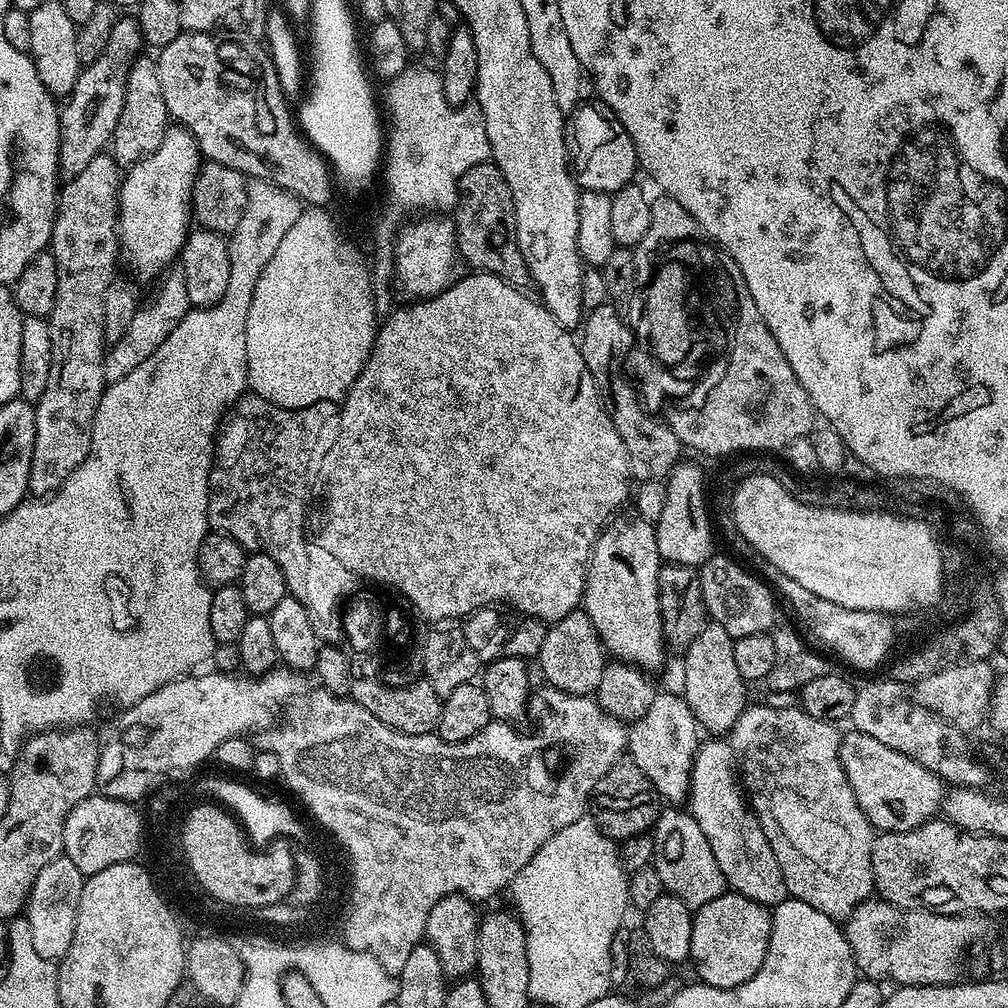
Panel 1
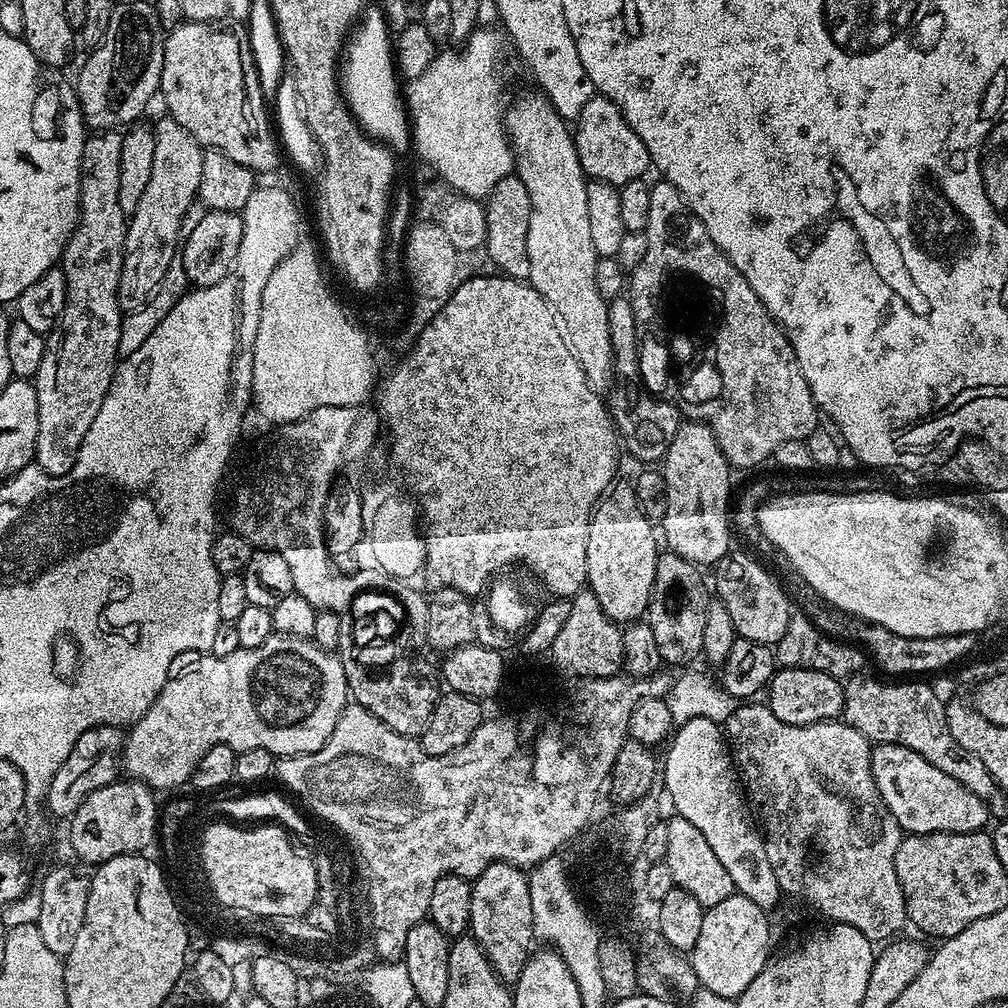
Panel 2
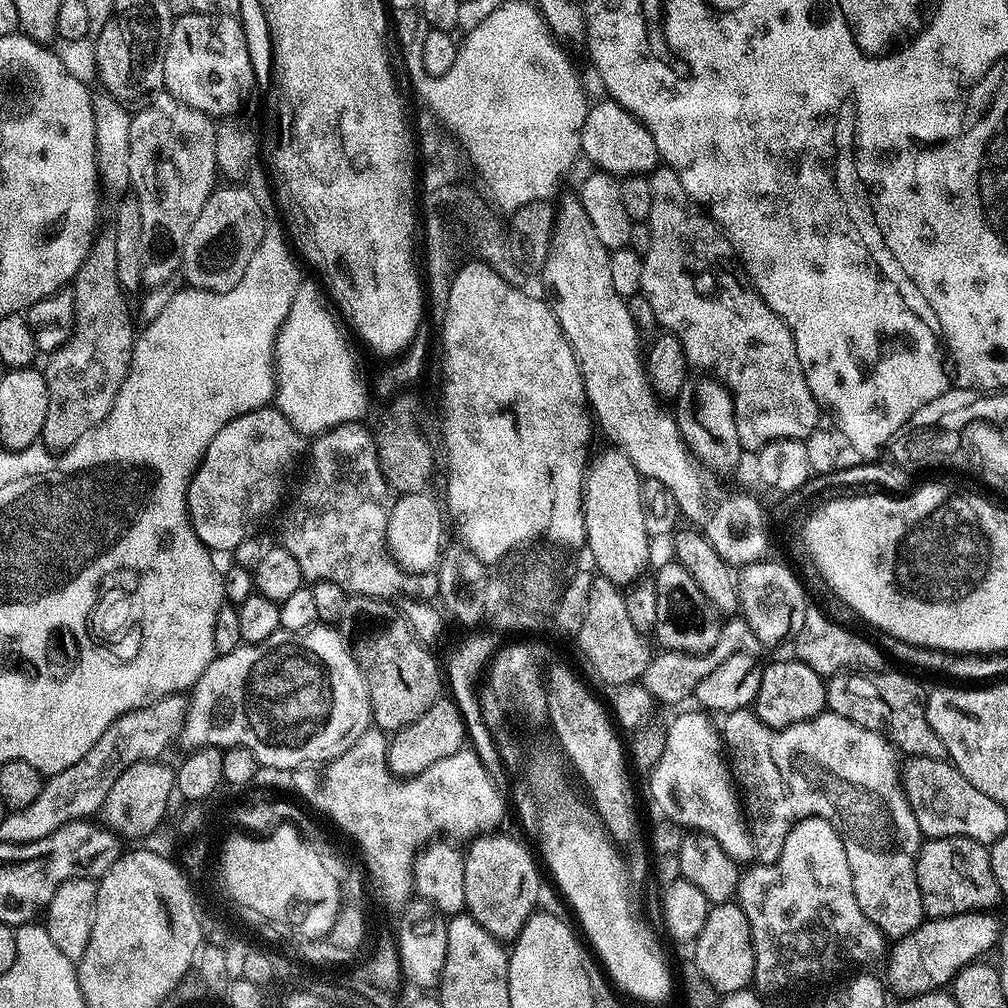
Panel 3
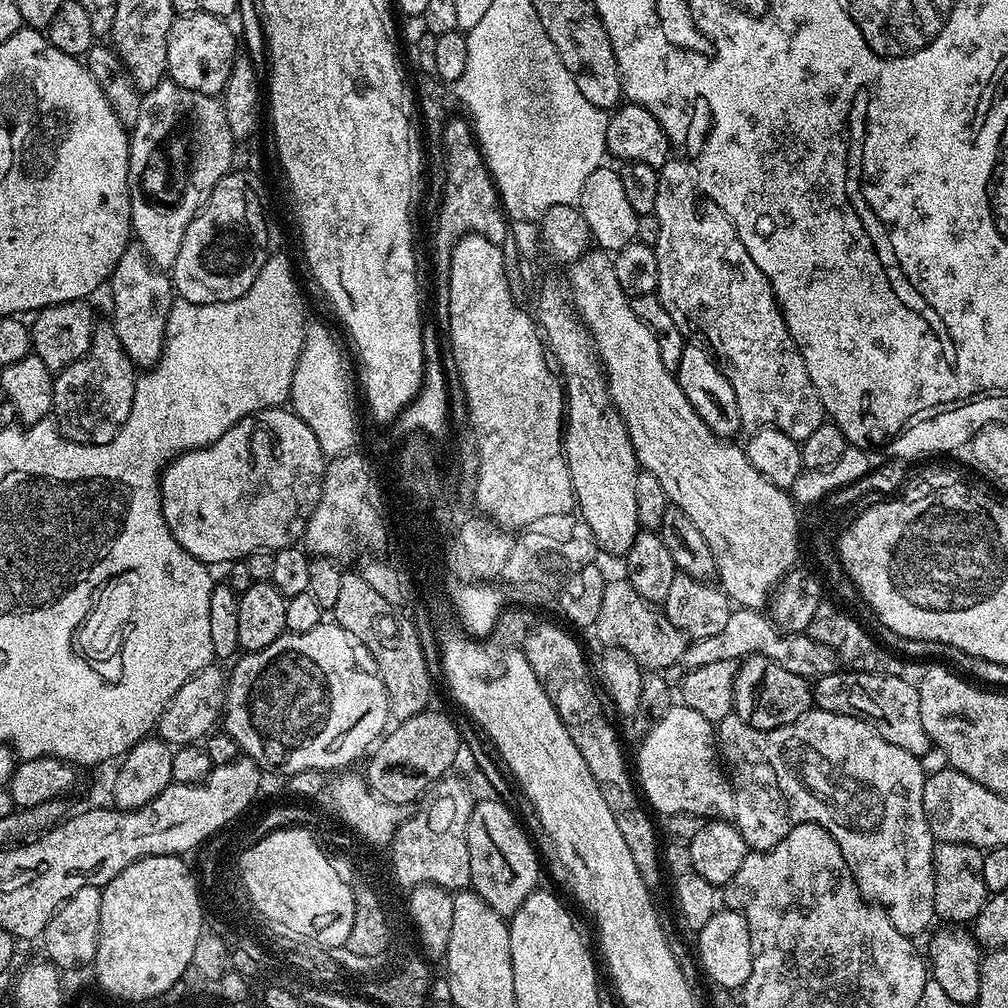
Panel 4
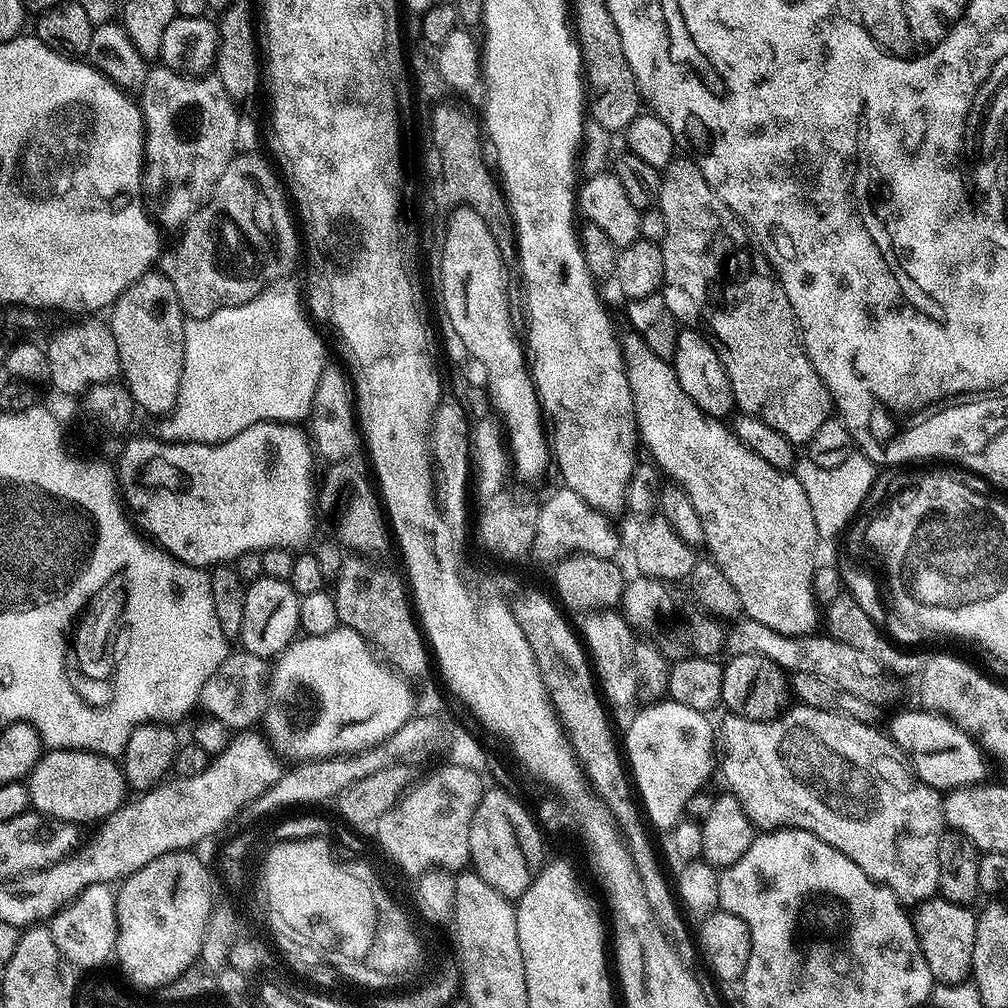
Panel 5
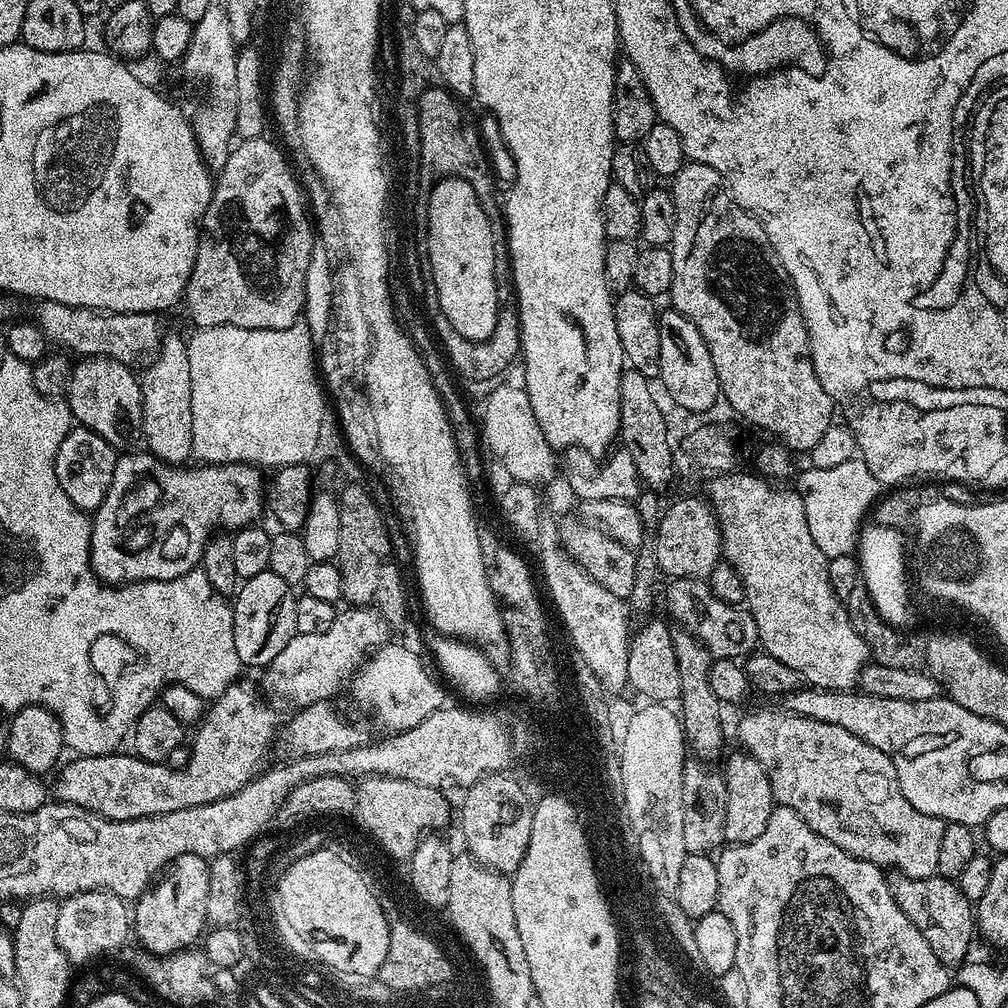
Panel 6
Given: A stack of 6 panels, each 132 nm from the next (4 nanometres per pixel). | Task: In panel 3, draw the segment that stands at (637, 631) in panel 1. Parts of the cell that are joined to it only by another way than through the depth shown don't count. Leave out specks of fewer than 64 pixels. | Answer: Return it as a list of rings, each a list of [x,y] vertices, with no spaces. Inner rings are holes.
[[[608,450],[591,461],[584,477],[584,539],[586,549],[596,563],[595,571],[610,582],[621,586],[632,586],[645,575],[644,567],[648,564],[648,544],[646,522],[642,519],[642,494],[640,493],[640,472],[630,462],[626,453]]]

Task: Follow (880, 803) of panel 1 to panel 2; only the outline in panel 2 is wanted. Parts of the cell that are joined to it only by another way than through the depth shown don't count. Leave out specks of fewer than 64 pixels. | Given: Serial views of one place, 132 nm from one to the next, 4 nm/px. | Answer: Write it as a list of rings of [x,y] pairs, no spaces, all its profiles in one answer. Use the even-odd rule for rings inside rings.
[[[877,744],[872,749],[874,786],[898,826],[908,834],[921,836],[935,832],[979,832],[990,820],[988,805],[970,794],[962,782],[954,782],[950,774],[942,774],[938,766],[930,766],[922,754],[914,754],[901,744]]]

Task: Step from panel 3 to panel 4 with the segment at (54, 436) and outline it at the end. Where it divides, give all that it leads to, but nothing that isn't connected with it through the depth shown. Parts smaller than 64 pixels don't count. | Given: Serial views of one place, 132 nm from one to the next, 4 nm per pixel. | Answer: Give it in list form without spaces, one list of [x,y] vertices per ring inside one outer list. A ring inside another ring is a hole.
[[[111,326],[97,327],[92,334],[92,346],[82,358],[78,358],[70,366],[66,366],[54,376],[54,398],[51,415],[62,435],[73,444],[105,444],[120,431],[130,414],[130,406],[134,402],[134,390],[138,379],[137,365],[126,354],[122,342],[116,337]]]

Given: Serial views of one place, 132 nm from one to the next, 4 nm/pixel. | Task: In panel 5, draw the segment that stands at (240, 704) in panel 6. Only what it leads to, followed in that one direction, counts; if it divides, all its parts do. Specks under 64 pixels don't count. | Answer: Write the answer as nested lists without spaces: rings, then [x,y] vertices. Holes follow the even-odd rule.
[[[54,748],[45,751],[34,766],[34,770],[26,777],[28,793],[32,799],[32,808],[41,816],[50,816],[53,820],[65,820],[71,824],[87,826],[107,820],[126,803],[126,794],[130,789],[124,780],[124,769],[111,756],[100,756],[96,752],[79,752],[69,748]]]

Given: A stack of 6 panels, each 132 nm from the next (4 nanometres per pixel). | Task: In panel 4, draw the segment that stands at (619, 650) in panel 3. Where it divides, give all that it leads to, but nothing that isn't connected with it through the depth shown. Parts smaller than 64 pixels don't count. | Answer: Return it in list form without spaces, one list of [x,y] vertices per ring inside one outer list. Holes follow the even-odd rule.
[[[626,578],[620,580],[609,579],[602,594],[602,610],[598,610],[598,618],[594,625],[594,632],[600,635],[600,640],[608,648],[621,648],[634,662],[638,662],[641,669],[652,674],[660,674],[664,668],[672,668],[683,661],[684,651],[689,646],[689,639],[670,618],[666,618],[657,605],[651,604]]]

